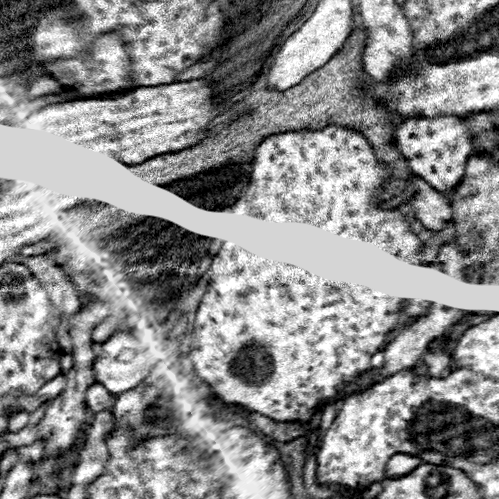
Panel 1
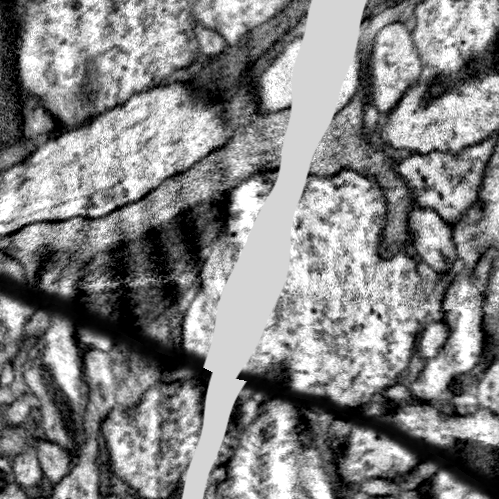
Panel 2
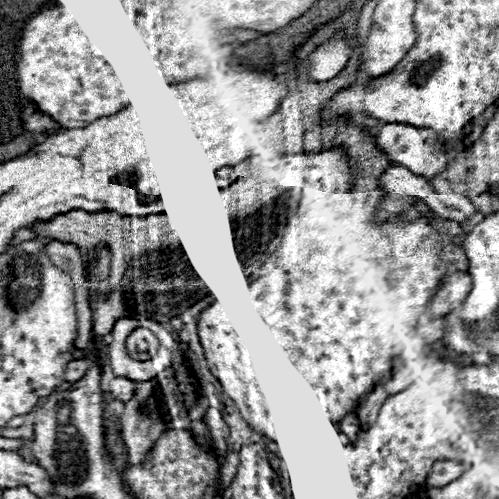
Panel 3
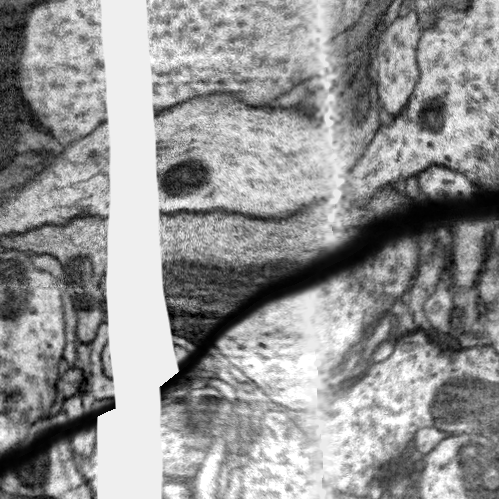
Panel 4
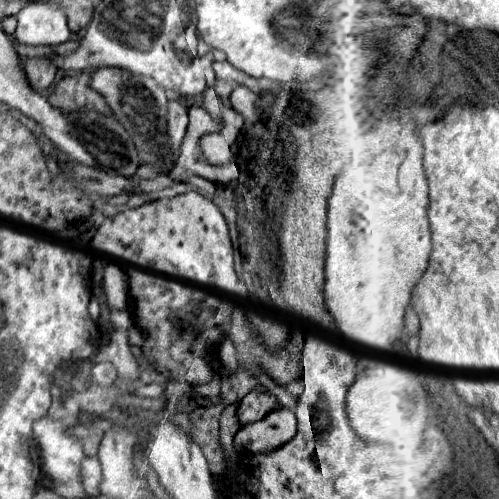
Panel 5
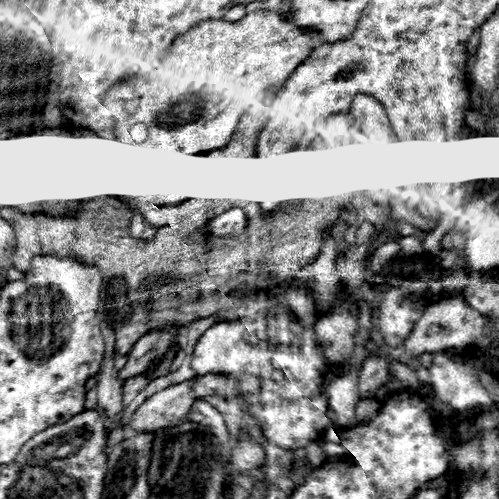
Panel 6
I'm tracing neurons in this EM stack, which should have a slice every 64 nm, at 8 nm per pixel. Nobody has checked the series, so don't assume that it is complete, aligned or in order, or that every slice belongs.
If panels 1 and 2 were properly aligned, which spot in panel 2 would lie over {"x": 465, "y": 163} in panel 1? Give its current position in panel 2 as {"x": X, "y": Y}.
{"x": 480, "y": 193}

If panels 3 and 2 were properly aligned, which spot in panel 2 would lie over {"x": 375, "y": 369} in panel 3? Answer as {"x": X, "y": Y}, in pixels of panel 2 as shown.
{"x": 352, "y": 392}

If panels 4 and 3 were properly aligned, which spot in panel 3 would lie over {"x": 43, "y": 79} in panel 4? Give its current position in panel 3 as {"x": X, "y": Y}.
{"x": 43, "y": 83}

